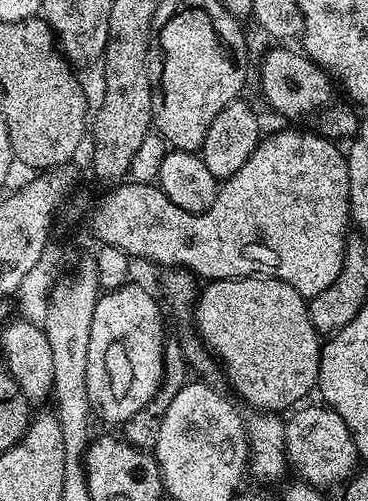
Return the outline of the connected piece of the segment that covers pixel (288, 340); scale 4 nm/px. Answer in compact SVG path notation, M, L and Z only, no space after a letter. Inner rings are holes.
M236 276L233 280L210 280L200 289L195 301L195 320L200 339L214 353L221 355L221 364L233 388L253 410L281 414L300 405L304 396L317 387L322 337L309 317L306 297L300 296L287 282L271 276Z

